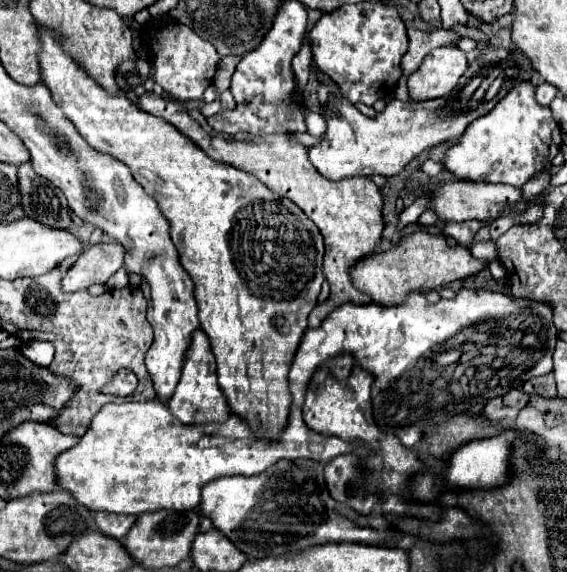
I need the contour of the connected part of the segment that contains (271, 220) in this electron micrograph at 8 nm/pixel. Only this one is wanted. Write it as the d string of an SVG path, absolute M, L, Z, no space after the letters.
M39 27L39 43L41 79L53 101L65 111L93 149L119 159L131 169L135 181L159 203L163 215L169 219L171 239L179 251L181 265L195 281L201 327L211 341L211 351L217 359L219 387L231 413L243 415L255 437L277 441L291 411L289 367L307 329L307 315L317 305L319 289L325 279L325 245L317 225L291 199L273 193L259 183L255 175L209 159L165 119L139 109L121 93L107 93L59 47L57 35L51 29Z

